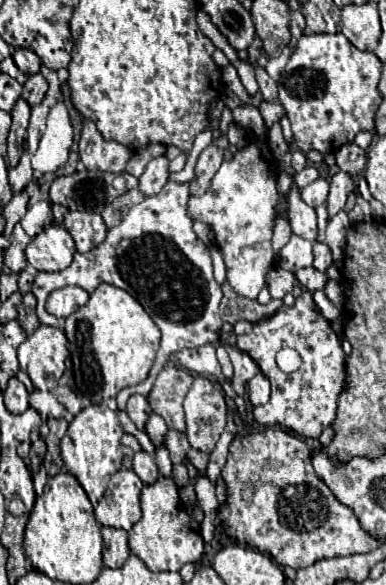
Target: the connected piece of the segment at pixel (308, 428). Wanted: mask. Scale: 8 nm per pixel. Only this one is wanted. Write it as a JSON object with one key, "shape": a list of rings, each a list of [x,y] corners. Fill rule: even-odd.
{"shape":[[[305,290],[293,306],[281,306],[273,316],[255,322],[251,334],[237,338],[237,348],[247,352],[271,382],[271,400],[253,408],[253,416],[259,424],[283,426],[307,438],[319,438],[321,432],[331,426],[337,396],[345,382],[345,352],[335,330],[317,314],[309,290]],[[283,346],[295,348],[303,358],[301,368],[291,374],[281,372],[275,364],[275,354]]]}

